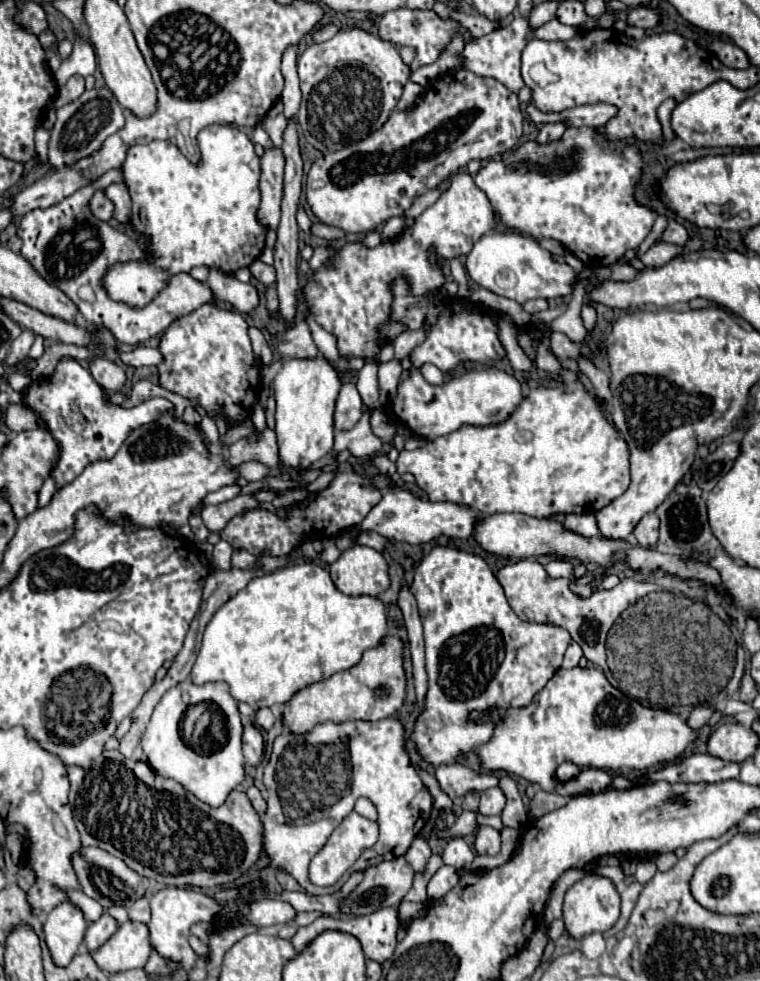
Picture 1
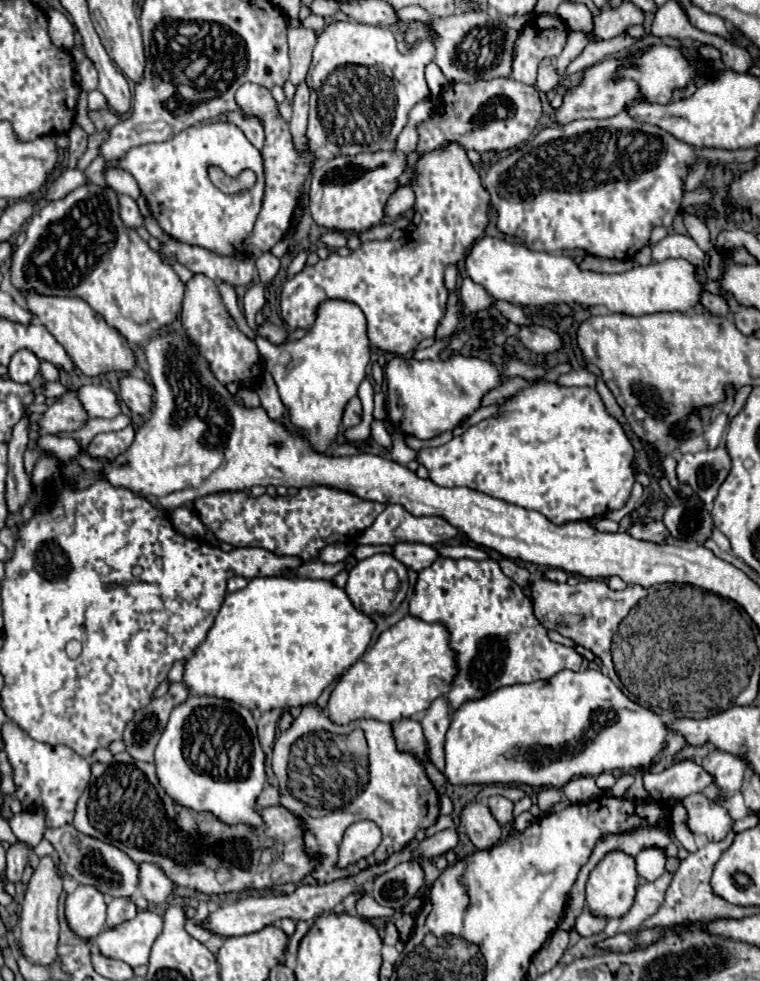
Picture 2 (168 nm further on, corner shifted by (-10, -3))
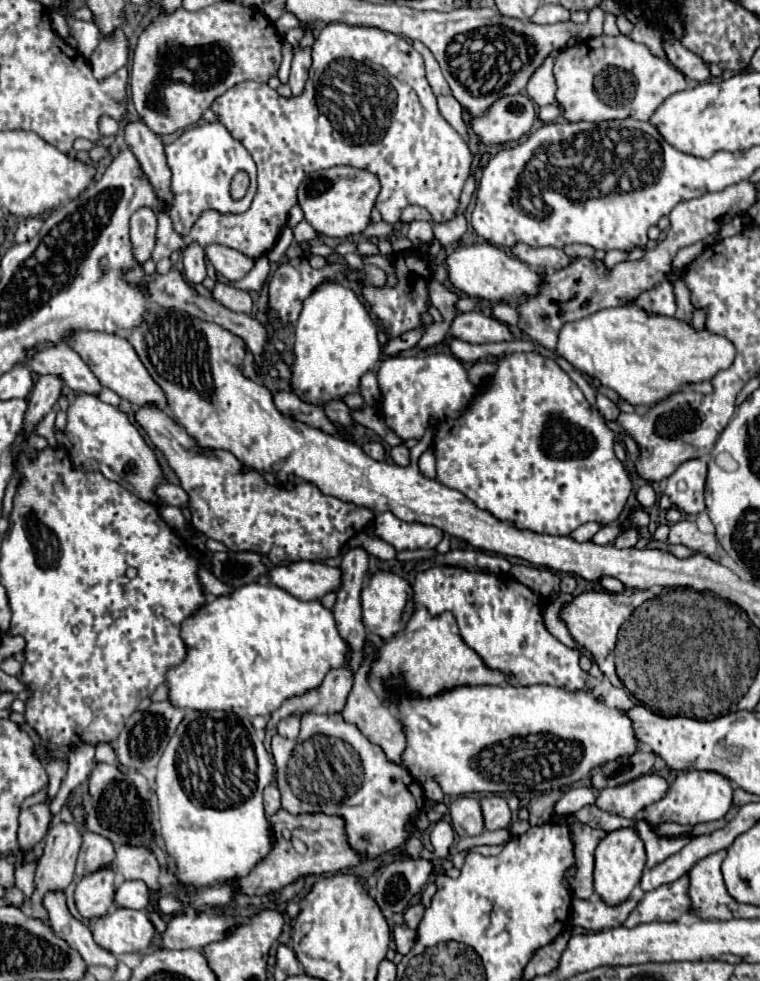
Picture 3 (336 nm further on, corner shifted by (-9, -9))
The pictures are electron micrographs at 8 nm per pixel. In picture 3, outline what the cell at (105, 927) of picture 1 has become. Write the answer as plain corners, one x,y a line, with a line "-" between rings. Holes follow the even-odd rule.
139,879
123,881
115,893
115,903
127,909
145,909
149,905
149,893
149,887

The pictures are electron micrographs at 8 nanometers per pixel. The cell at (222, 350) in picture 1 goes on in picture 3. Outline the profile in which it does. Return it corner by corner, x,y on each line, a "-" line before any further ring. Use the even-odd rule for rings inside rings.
189,243
183,251
183,275
193,285
201,283
207,277
205,263
203,263
203,247
199,243

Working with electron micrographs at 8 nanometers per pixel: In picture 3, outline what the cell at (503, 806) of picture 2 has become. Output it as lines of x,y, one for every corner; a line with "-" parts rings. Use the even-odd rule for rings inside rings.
489,795
481,799
481,811
483,811
483,821
487,831
503,829
511,825
511,809
501,795

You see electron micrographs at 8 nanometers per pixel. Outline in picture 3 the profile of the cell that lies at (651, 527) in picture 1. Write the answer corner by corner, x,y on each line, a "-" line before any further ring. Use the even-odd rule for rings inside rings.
625,529
617,539
615,539
615,547
617,549
629,549
629,547
633,547
635,543
637,543
637,529

